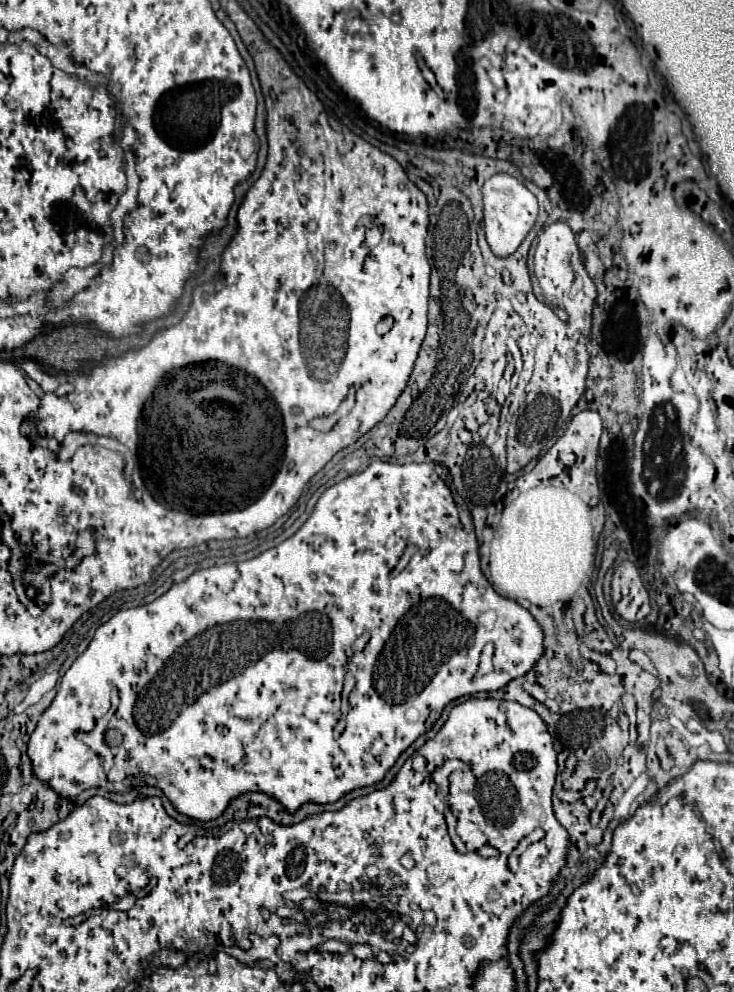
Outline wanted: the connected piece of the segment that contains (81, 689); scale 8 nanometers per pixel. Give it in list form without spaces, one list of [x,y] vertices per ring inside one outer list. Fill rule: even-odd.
[[[373,461],[373,463],[371,463],[371,465],[369,465],[369,467],[367,467],[367,469],[365,469],[365,471],[361,471],[361,473],[355,473],[355,475],[349,475],[349,477],[345,477],[345,479],[343,479],[343,481],[339,481],[339,483],[335,483],[335,485],[333,485],[333,487],[329,487],[329,489],[325,489],[325,491],[323,491],[323,495],[321,495],[321,497],[319,497],[319,501],[317,501],[317,505],[315,505],[315,509],[313,509],[313,513],[311,513],[311,515],[309,515],[309,519],[307,519],[307,521],[305,521],[305,525],[303,525],[303,527],[301,527],[301,529],[299,529],[299,531],[297,531],[297,533],[295,533],[295,535],[293,535],[293,537],[289,537],[289,539],[285,539],[285,541],[283,541],[283,543],[281,543],[281,545],[277,545],[277,547],[273,547],[273,549],[267,549],[267,551],[265,551],[265,553],[261,553],[261,555],[257,555],[257,557],[253,557],[253,559],[249,559],[249,561],[241,561],[241,563],[225,563],[225,565],[213,565],[213,567],[207,567],[207,569],[199,569],[199,571],[195,571],[195,573],[191,573],[191,575],[189,575],[189,577],[187,577],[187,579],[183,579],[183,581],[181,581],[181,583],[175,583],[175,585],[173,585],[173,587],[171,587],[171,589],[169,589],[169,591],[167,591],[167,593],[163,593],[163,595],[161,595],[161,597],[157,597],[157,599],[155,599],[155,601],[153,601],[153,603],[149,603],[149,605],[141,605],[141,607],[133,607],[133,609],[125,609],[125,611],[119,611],[119,613],[117,613],[117,615],[113,615],[113,617],[111,617],[111,619],[109,619],[109,621],[107,621],[107,623],[103,623],[103,625],[101,625],[101,627],[99,627],[99,629],[97,629],[97,631],[95,631],[95,635],[93,635],[93,639],[91,639],[91,643],[89,643],[89,647],[87,647],[87,649],[85,649],[85,651],[83,651],[83,653],[81,653],[81,655],[79,655],[79,657],[77,657],[77,659],[75,659],[75,663],[73,663],[73,665],[71,665],[71,667],[69,667],[69,671],[67,671],[67,673],[65,673],[65,675],[63,675],[63,677],[61,677],[61,683],[59,683],[59,689],[57,689],[57,695],[55,695],[55,699],[53,699],[53,703],[51,703],[51,705],[49,705],[49,709],[47,709],[47,711],[45,711],[45,713],[43,713],[43,715],[41,715],[41,719],[39,719],[39,723],[37,723],[37,729],[35,729],[35,731],[33,731],[33,735],[31,735],[31,739],[29,739],[29,757],[31,757],[31,763],[33,763],[33,765],[35,765],[35,777],[39,777],[39,779],[41,779],[41,781],[47,781],[47,785],[51,785],[51,787],[53,787],[53,789],[55,789],[55,791],[57,791],[57,793],[59,793],[59,795],[61,795],[61,797],[71,797],[71,799],[75,799],[75,797],[77,797],[77,795],[79,795],[79,793],[81,793],[81,791],[85,791],[85,789],[89,789],[89,787],[107,787],[107,789],[109,789],[109,791],[115,791],[115,793],[125,793],[125,791],[127,791],[127,787],[129,787],[129,788],[130,788],[130,787],[140,787],[140,786],[143,786],[143,785],[150,785],[150,786],[153,786],[153,785],[155,785],[155,784],[156,784],[156,779],[155,779],[155,778],[153,778],[153,777],[151,777],[151,776],[149,776],[149,775],[155,775],[155,777],[157,777],[157,787],[161,787],[161,791],[163,791],[163,793],[165,793],[165,795],[167,795],[167,797],[169,797],[169,801],[171,801],[171,803],[173,803],[173,805],[175,805],[175,809],[177,809],[177,811],[179,811],[179,813],[183,813],[183,815],[187,815],[187,817],[191,817],[191,819],[199,819],[199,821],[211,821],[211,819],[217,819],[217,817],[219,817],[219,815],[221,815],[221,813],[223,813],[223,811],[225,811],[225,807],[227,807],[227,805],[229,805],[229,801],[231,801],[231,799],[235,799],[235,797],[239,797],[239,795],[243,795],[243,793],[247,793],[247,791],[263,791],[263,793],[267,793],[267,795],[271,795],[271,797],[275,797],[275,799],[277,799],[277,801],[281,801],[281,803],[283,803],[283,807],[285,807],[285,809],[287,809],[287,811],[291,811],[291,813],[293,813],[293,811],[297,811],[297,809],[299,809],[299,805],[303,805],[303,803],[307,803],[307,801],[315,801],[315,803],[333,803],[333,801],[337,801],[337,799],[339,799],[339,797],[343,797],[343,795],[345,795],[345,793],[349,793],[349,791],[353,791],[353,789],[359,789],[359,787],[367,787],[367,785],[373,785],[373,783],[377,783],[377,781],[381,781],[381,779],[383,779],[383,775],[385,775],[385,773],[387,773],[387,771],[389,771],[389,769],[391,769],[391,767],[393,767],[393,763],[395,763],[395,761],[397,761],[397,757],[399,757],[399,755],[401,755],[401,753],[403,753],[403,751],[405,751],[405,749],[407,749],[407,747],[409,747],[409,745],[411,745],[411,743],[413,743],[413,741],[415,741],[415,739],[417,739],[417,737],[419,737],[419,735],[421,735],[421,733],[425,733],[425,731],[429,731],[429,729],[431,729],[431,725],[433,725],[433,723],[435,723],[435,721],[437,721],[437,719],[439,719],[439,717],[441,717],[441,711],[443,711],[443,707],[445,707],[445,705],[447,705],[447,703],[451,703],[451,701],[453,701],[453,699],[457,699],[457,697],[463,697],[463,695],[475,695],[475,693],[477,693],[477,691],[495,691],[495,689],[501,689],[501,687],[505,687],[505,685],[507,685],[507,683],[509,683],[509,681],[511,681],[511,679],[515,679],[515,677],[521,677],[521,675],[525,675],[525,673],[527,673],[527,671],[529,671],[529,669],[531,669],[531,667],[533,667],[533,665],[535,665],[535,663],[537,663],[537,661],[539,661],[539,657],[541,657],[541,655],[543,655],[543,631],[541,631],[541,627],[539,627],[539,623],[537,623],[537,621],[535,621],[535,619],[533,619],[533,615],[531,615],[531,613],[529,613],[529,611],[527,611],[527,609],[525,609],[525,607],[521,607],[521,605],[519,605],[519,603],[515,603],[515,601],[511,601],[511,599],[507,599],[507,597],[503,597],[503,595],[499,595],[499,593],[497,593],[497,591],[495,591],[495,589],[493,589],[493,587],[491,587],[491,583],[489,583],[489,581],[487,581],[487,577],[485,577],[485,575],[483,575],[483,573],[481,573],[481,567],[479,567],[479,545],[477,545],[477,539],[475,539],[475,535],[469,535],[469,533],[465,533],[465,531],[463,531],[463,527],[461,527],[461,521],[459,521],[459,517],[457,517],[457,509],[455,509],[455,501],[453,501],[453,495],[451,495],[451,491],[449,491],[449,487],[447,487],[447,485],[445,485],[445,483],[443,483],[443,481],[441,481],[441,477],[439,477],[439,475],[437,475],[437,473],[435,473],[435,471],[433,471],[433,463],[407,463],[407,465],[397,465],[397,463],[381,463],[381,461]],[[487,611],[493,611],[493,613],[495,613],[495,615],[497,615],[497,617],[495,617],[495,621],[493,621],[493,625],[491,625],[491,627],[489,627],[489,629],[485,629],[485,625],[481,625],[481,623],[479,623],[479,617],[481,617],[481,615],[483,615],[483,613],[487,613]],[[321,635],[331,635],[331,647],[329,647],[329,649],[327,649],[327,651],[325,651],[325,645],[323,645],[323,641],[321,641]],[[487,641],[491,641],[491,643],[493,643],[493,647],[495,647],[495,651],[493,651],[493,665],[495,665],[495,669],[493,669],[493,671],[491,671],[491,673],[487,673],[487,675],[483,675],[483,677],[479,677],[479,679],[477,679],[477,681],[473,681],[473,673],[475,673],[475,671],[477,671],[477,663],[479,663],[479,655],[481,655],[481,649],[483,649],[483,647],[485,647],[485,643],[487,643]],[[305,647],[309,647],[309,649],[311,649],[311,647],[313,647],[313,649],[319,649],[319,651],[325,651],[325,653],[323,653],[323,655],[321,655],[321,653],[319,653],[319,655],[311,655],[311,657],[305,657]],[[349,657],[351,657],[351,661],[353,661],[353,663],[351,663],[351,671],[353,671],[353,675],[355,675],[355,677],[357,677],[357,678],[355,678],[355,679],[354,679],[354,677],[353,677],[353,676],[351,676],[351,675],[352,675],[352,674],[351,674],[351,673],[350,673],[350,672],[348,672],[348,671],[347,671],[347,672],[346,672],[346,675],[345,675],[345,671],[343,671],[343,667],[345,667],[345,663],[347,663],[347,659],[349,659]],[[112,717],[113,717],[113,725],[115,725],[115,729],[117,729],[117,731],[121,731],[121,735],[123,735],[123,741],[121,741],[121,745],[119,745],[119,747],[115,747],[115,749],[113,749],[113,755],[115,755],[115,765],[113,765],[113,756],[112,756],[112,753],[111,753],[111,749],[110,749],[110,747],[109,747],[109,746],[108,746],[108,745],[107,745],[107,743],[106,743],[106,742],[105,742],[105,739],[104,739],[104,738],[105,738],[105,733],[106,733],[106,732],[107,732],[107,730],[108,730],[108,729],[109,729],[109,727],[108,727],[108,725],[109,725],[109,721],[110,721],[110,720],[111,720],[111,718],[112,718]],[[77,733],[87,733],[87,734],[84,734],[84,735],[83,735],[83,739],[82,739],[82,740],[83,740],[83,741],[81,741],[81,739],[77,739],[77,737],[75,737],[75,735],[77,735]],[[112,765],[113,765],[113,769],[111,769],[111,779],[110,779],[110,781],[109,781],[109,780],[108,780],[108,776],[107,776],[107,775],[106,775],[106,774],[105,774],[105,772],[104,772],[104,769],[105,769],[105,771],[106,771],[106,772],[108,772],[108,771],[109,771],[109,770],[110,770],[110,766],[112,766]]]

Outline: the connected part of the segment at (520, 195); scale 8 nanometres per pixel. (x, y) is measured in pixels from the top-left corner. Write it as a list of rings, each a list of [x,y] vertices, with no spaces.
[[[497,173],[489,177],[483,185],[483,203],[485,203],[485,235],[491,245],[491,251],[497,257],[507,257],[511,255],[525,235],[531,231],[531,227],[537,221],[537,199],[535,195],[513,175],[509,173]]]

